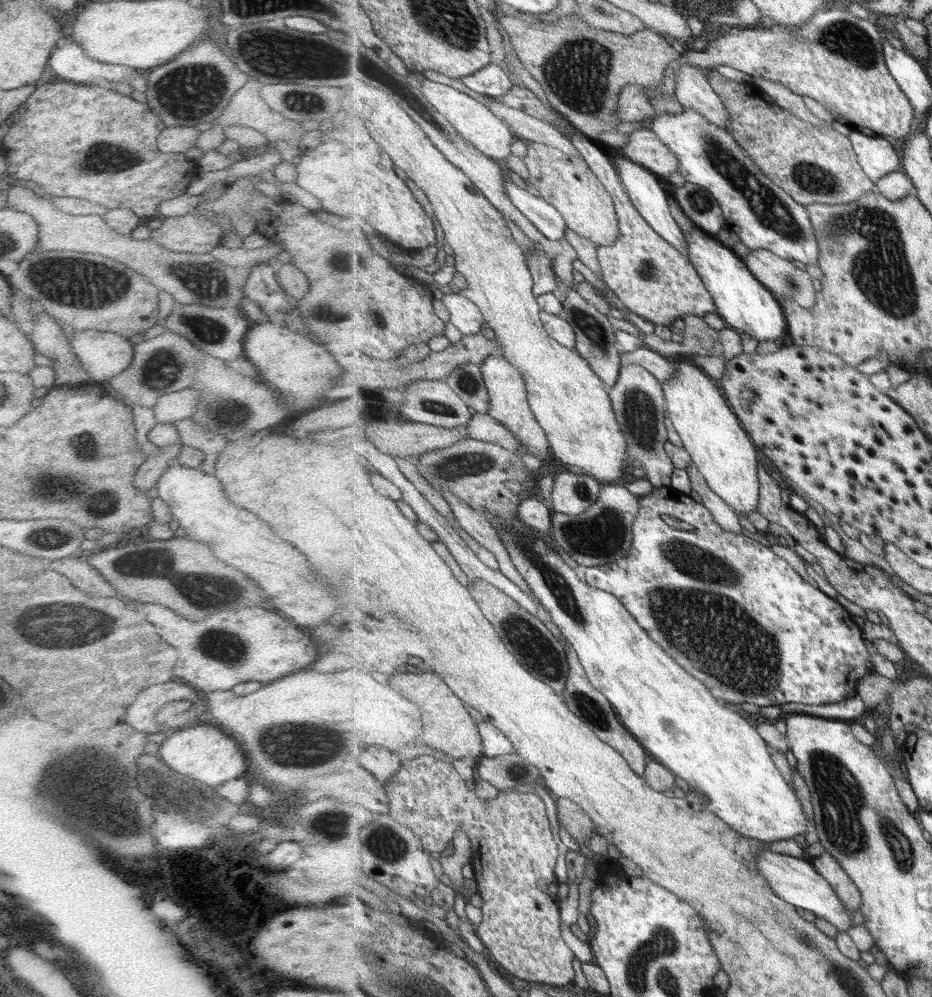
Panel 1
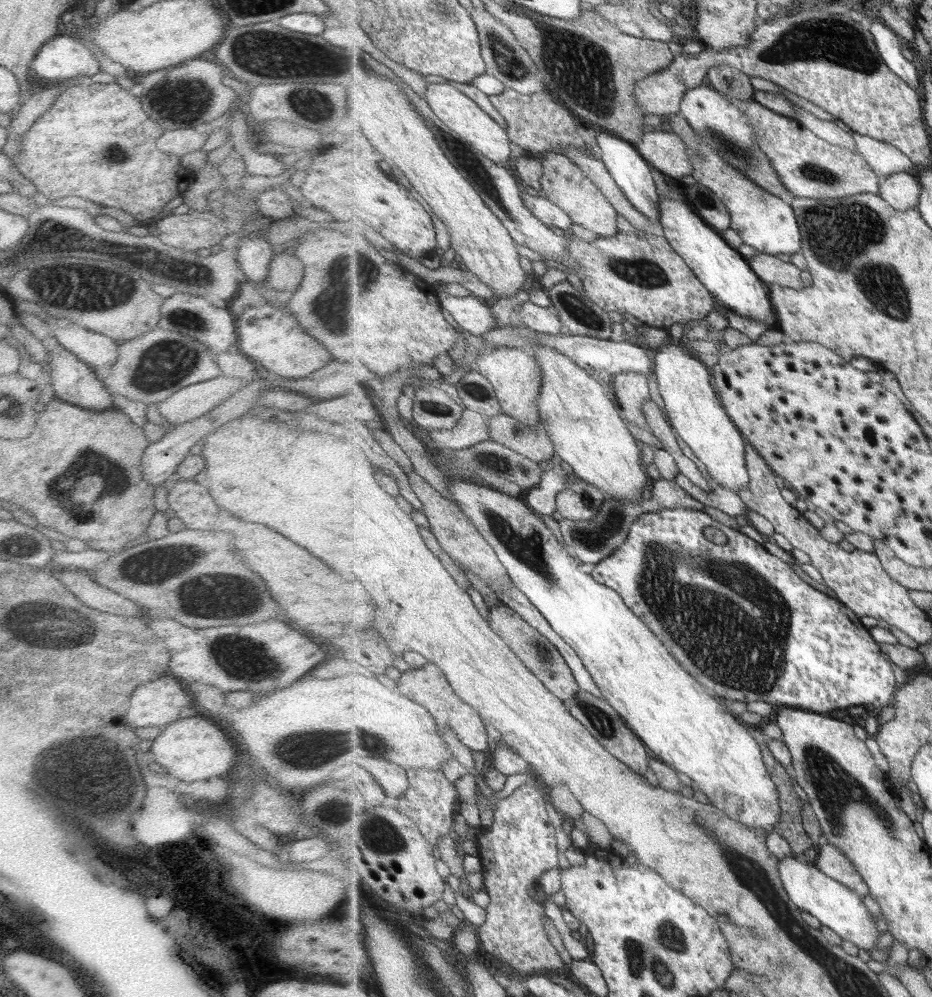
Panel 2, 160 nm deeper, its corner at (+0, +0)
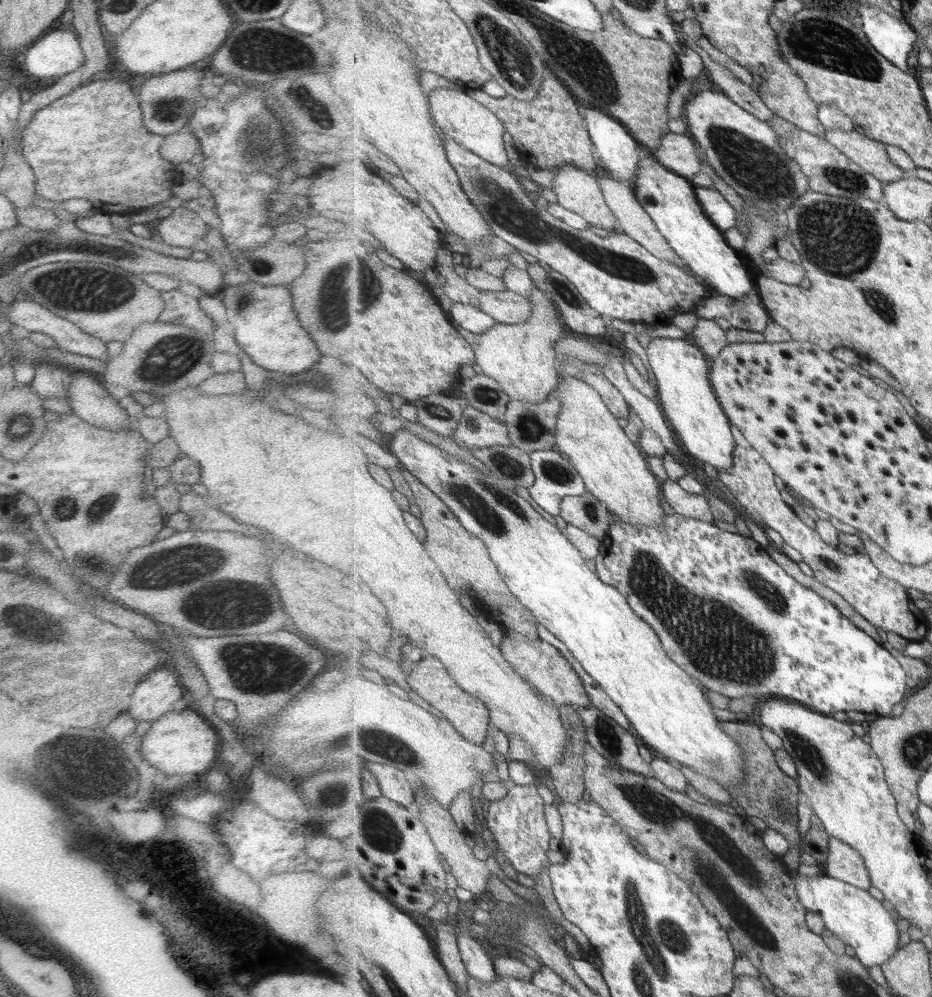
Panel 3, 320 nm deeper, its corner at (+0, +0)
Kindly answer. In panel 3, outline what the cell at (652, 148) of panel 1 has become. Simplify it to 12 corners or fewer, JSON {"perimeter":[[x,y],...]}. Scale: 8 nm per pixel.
{"perimeter":[[665,134],[650,152],[690,180],[701,159],[690,134]]}

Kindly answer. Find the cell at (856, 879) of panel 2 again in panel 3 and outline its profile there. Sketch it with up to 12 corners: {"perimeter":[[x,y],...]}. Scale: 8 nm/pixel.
{"perimeter":[[830,837],[827,876],[867,890],[872,876],[861,853]]}

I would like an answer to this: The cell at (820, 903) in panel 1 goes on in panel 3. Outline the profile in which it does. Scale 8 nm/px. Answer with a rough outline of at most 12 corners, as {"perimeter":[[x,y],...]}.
{"perimeter":[[826,874],[800,901],[867,968],[900,950],[896,918],[867,890]]}

